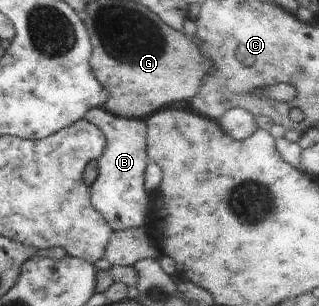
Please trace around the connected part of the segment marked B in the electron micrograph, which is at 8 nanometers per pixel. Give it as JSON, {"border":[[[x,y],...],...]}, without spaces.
{"border":[[[93,108],[85,114],[85,120],[98,126],[106,138],[103,154],[97,159],[98,175],[90,186],[90,201],[105,217],[113,231],[145,227],[151,197],[144,185],[144,174],[148,165],[146,152],[147,127],[145,120],[138,118],[115,118],[115,114]]]}

